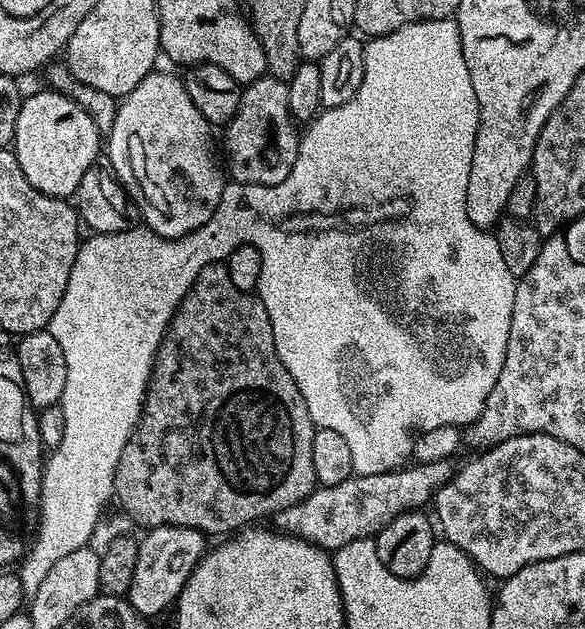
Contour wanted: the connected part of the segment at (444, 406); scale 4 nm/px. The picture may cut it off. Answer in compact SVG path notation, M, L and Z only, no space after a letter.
M453 18L422 19L418 23L409 23L387 35L373 36L363 46L362 56L364 81L360 81L356 97L339 107L323 110L305 128L298 141L296 165L292 165L292 173L288 173L284 181L271 187L227 182L222 190L220 205L216 205L216 213L212 213L212 217L208 217L208 221L200 225L200 229L188 233L182 239L165 239L145 226L131 225L128 230L111 235L90 233L87 234L87 239L85 236L79 242L76 261L68 277L68 289L64 289L64 297L60 297L60 309L56 309L48 328L52 337L60 341L60 349L64 349L64 361L68 365L68 381L64 385L60 404L64 409L64 441L60 441L60 445L53 448L45 460L38 529L29 544L28 554L21 560L16 571L27 596L34 596L40 589L44 577L48 577L52 565L56 565L60 557L68 557L68 553L76 553L76 549L87 546L98 520L107 510L106 502L111 502L114 493L114 478L120 453L124 453L124 445L128 445L134 430L138 428L138 418L142 416L142 402L146 400L146 386L150 384L150 371L154 368L158 346L166 336L174 311L194 283L198 268L215 262L214 247L233 249L250 243L258 248L262 258L262 272L256 294L262 300L264 309L268 309L276 353L284 369L292 373L292 381L296 381L308 405L308 413L315 428L336 429L336 433L340 433L340 437L348 441L354 474L375 475L395 470L411 458L406 452L406 435L416 435L419 429L427 427L469 425L484 409L488 393L492 393L492 385L496 385L496 377L500 377L502 354L508 349L516 277L508 269L504 253L500 253L497 238L489 230L468 221L466 194L468 177L472 173L472 149L476 145L478 132L478 102L476 93L472 90L472 77L468 77L468 65L464 61L458 24Z

